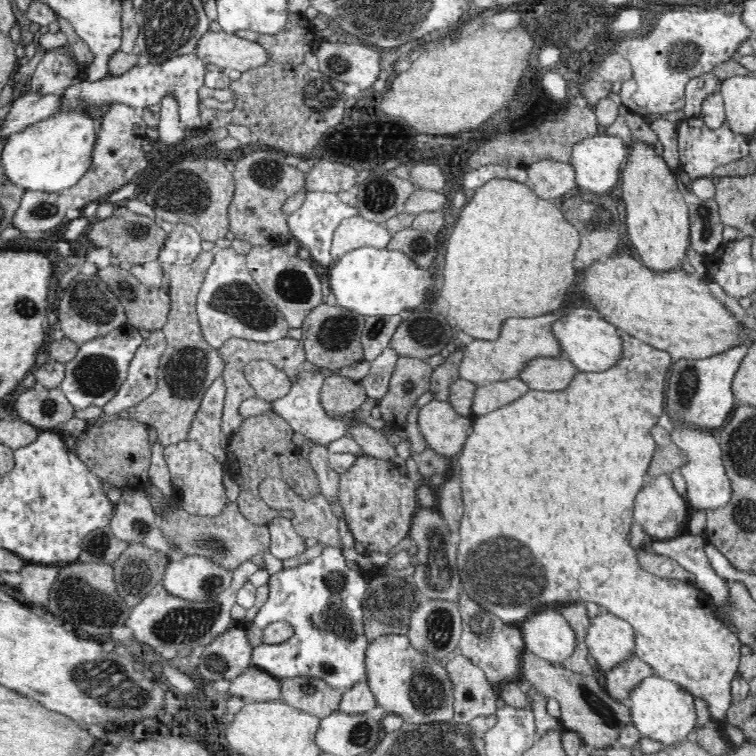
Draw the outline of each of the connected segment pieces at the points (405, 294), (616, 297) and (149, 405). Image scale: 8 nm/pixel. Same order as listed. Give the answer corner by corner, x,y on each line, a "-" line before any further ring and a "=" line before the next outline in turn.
361,246
346,251
328,270
328,282
337,304
363,317
403,314
425,307
432,288
433,272
421,270
406,254
=
622,250
606,260
596,260
584,270
580,270
578,280
584,300
588,300
588,304
592,304
592,308
596,308
604,320
616,326
620,333
633,336
653,349
669,351
673,359
701,359
738,345
750,346
751,342
754,342
695,272
677,268
650,268
636,260
630,252
=
150,393
137,405
120,411
118,416
143,422
156,432
156,442
165,447
187,439
200,400
202,398
152,398

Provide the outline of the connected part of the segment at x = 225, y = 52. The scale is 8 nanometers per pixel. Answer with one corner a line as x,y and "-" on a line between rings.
208,29
198,38
195,50
205,63
221,67
231,74
242,74
270,62
262,46
224,31
212,32

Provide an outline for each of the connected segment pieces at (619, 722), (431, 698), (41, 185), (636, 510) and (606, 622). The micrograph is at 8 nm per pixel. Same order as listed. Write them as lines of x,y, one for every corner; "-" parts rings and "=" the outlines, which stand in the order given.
524,649
521,654
522,675
530,682
530,685
540,692
542,696
553,698
560,703
560,722
562,727
580,736
580,739
590,746
602,752
607,747
613,746
618,741
620,730
632,723
630,710
624,703
613,700
600,686
597,677
590,675
576,675
566,671
561,666
543,660
536,653
=
406,635
379,636
367,643
363,656
367,685
378,705
388,713
398,714
405,722
417,724
453,722
454,697
444,666
418,654
=
58,110
48,118
39,119
37,123
12,133
1,152
6,177
25,192
34,190
52,194
71,188
92,164
98,126
98,118
88,112
=
659,474
656,478
647,478
634,497
632,507
633,520
642,526
642,530
650,537
663,541
674,538
687,528
690,508
687,499
676,491
672,480
666,474
=
602,607
600,609
598,615
589,618
585,643
600,669
608,672
639,654
635,652
631,626
608,609

